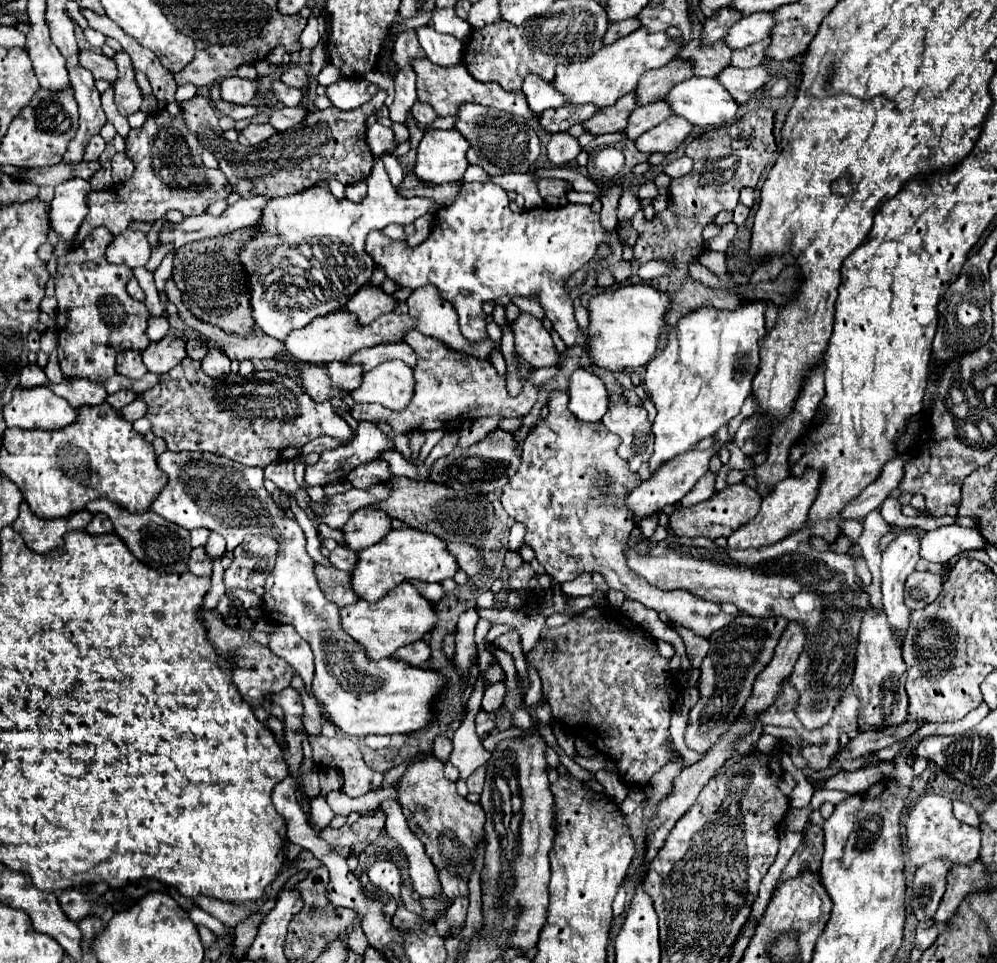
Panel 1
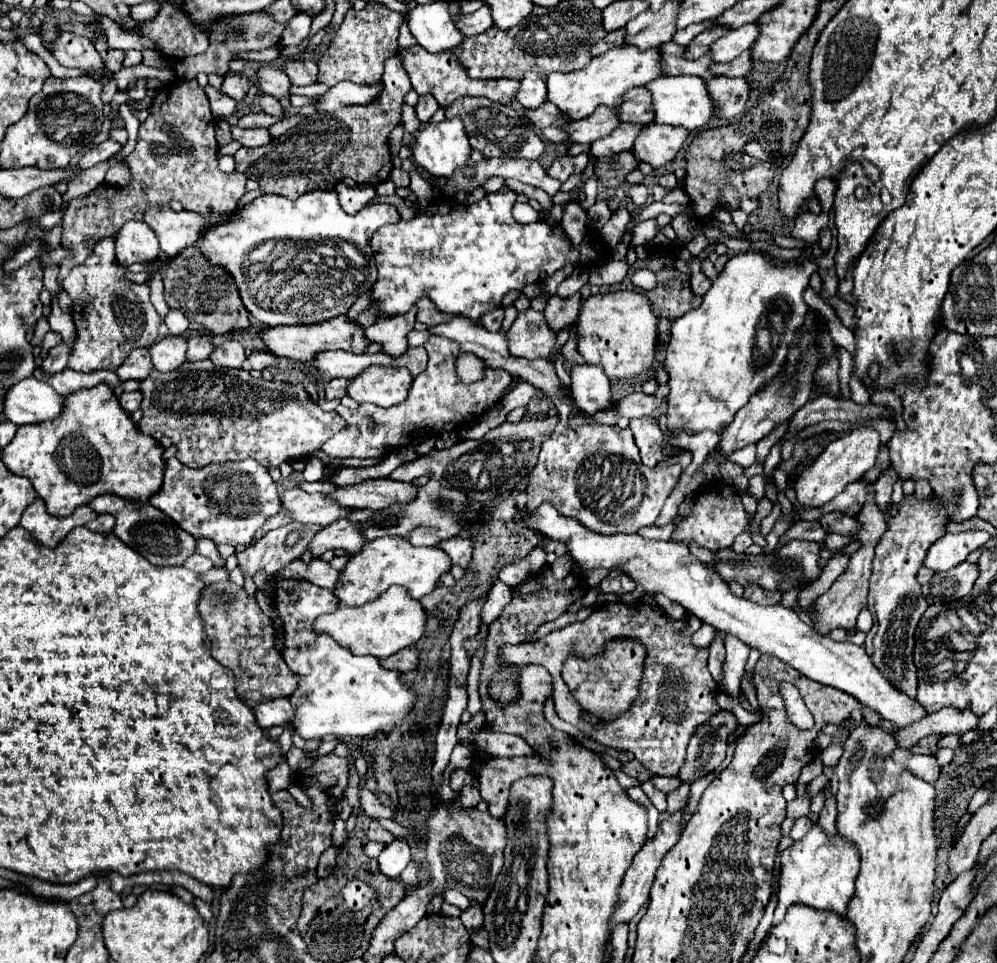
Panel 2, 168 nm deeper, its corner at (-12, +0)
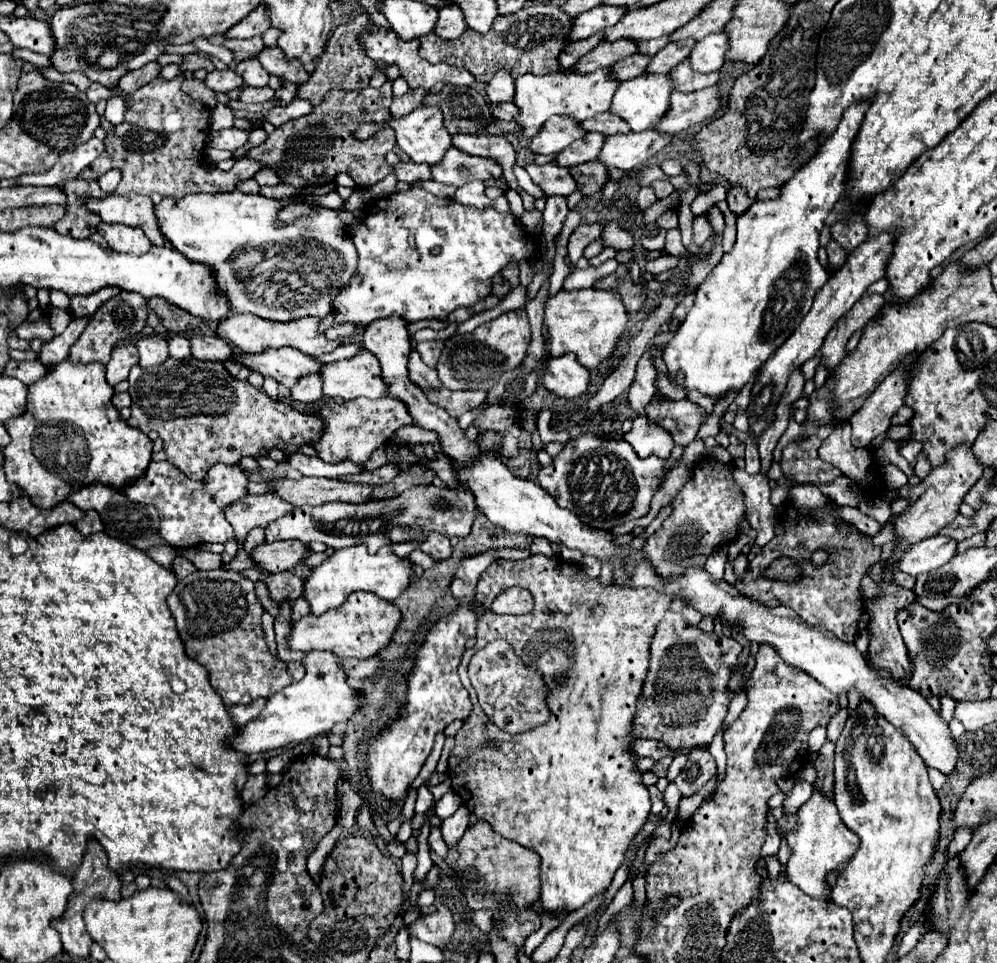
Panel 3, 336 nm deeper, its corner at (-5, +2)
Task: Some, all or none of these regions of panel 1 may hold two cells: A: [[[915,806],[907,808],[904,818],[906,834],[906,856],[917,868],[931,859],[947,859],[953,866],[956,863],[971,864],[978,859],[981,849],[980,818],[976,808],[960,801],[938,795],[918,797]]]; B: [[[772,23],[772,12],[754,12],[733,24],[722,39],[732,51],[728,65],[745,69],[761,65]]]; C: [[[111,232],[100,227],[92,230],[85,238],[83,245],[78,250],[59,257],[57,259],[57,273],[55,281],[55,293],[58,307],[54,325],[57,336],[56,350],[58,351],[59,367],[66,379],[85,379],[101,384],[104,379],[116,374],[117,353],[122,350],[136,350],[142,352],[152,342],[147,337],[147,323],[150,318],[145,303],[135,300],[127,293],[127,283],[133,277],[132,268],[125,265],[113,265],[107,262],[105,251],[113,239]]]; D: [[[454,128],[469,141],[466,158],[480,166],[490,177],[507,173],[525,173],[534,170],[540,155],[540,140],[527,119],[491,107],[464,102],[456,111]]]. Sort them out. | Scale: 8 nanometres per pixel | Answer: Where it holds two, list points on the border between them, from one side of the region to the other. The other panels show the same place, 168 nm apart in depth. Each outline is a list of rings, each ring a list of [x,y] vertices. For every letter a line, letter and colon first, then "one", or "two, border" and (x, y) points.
A: two, border (952, 801), (952, 812), (963, 822), (978, 827)
B: two, border (768, 38), (764, 37), (732, 51)
C: one
D: one

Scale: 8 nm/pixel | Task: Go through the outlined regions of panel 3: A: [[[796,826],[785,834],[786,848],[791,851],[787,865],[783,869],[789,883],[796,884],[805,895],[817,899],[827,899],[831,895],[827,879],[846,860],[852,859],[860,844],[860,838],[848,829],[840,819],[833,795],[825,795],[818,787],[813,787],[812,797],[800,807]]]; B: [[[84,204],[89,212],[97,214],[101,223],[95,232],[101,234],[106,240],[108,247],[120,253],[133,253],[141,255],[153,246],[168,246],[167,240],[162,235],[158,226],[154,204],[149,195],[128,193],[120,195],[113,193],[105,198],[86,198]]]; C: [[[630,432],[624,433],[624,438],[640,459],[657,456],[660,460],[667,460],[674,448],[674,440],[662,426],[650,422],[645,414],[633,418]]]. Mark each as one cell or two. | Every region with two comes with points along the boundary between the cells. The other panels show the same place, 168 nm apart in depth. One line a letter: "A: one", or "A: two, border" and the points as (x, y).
A: one
B: two, border (101, 222), (118, 222), (138, 227), (153, 244)
C: one

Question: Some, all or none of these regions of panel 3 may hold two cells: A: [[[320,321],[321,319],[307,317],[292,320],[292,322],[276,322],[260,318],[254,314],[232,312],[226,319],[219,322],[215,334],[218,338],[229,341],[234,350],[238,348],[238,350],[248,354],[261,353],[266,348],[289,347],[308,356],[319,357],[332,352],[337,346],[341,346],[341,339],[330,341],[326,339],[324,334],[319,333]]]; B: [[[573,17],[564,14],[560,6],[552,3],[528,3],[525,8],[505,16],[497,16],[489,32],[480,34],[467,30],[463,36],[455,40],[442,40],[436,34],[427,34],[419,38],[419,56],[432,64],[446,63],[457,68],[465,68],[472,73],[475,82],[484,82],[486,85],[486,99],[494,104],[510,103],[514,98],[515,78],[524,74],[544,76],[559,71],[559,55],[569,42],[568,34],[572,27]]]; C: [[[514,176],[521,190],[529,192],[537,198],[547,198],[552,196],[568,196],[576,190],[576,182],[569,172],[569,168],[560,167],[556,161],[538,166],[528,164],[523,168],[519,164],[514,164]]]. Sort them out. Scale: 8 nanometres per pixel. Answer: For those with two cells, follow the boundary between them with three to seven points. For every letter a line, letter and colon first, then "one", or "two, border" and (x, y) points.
A: one
B: two, border (514, 79), (503, 68), (485, 83)
C: two, border (525, 168), (529, 177), (547, 196)

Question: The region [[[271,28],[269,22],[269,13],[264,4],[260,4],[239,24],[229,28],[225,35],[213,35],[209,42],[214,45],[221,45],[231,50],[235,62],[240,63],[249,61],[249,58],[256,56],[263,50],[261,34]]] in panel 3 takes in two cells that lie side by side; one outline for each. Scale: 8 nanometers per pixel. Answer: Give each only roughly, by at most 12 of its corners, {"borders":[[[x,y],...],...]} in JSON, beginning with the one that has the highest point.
{"borders":[[[267,7],[253,12],[229,28],[229,39],[250,39],[271,28]],[[213,35],[209,42],[225,46],[237,63],[249,61],[265,48],[261,36],[229,39]]]}

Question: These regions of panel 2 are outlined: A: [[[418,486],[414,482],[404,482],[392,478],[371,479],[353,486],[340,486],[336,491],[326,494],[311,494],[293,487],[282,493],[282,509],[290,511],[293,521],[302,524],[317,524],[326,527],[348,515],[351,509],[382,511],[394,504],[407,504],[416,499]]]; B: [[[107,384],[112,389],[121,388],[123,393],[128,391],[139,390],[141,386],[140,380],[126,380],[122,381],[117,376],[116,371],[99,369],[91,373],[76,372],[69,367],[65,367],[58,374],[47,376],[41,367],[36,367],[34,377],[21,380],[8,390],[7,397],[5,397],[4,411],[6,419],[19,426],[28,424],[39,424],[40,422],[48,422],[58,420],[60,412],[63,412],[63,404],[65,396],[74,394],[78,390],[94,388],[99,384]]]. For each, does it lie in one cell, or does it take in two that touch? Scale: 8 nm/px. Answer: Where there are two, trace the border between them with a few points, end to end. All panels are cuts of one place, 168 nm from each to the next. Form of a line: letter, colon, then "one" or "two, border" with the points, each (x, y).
A: two, border (328, 495), (329, 498), (341, 505), (351, 508)
B: two, border (33, 377), (45, 381), (64, 396)

